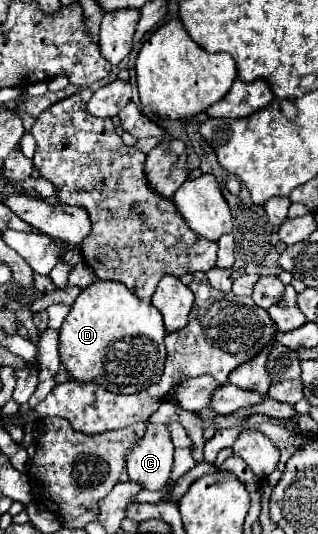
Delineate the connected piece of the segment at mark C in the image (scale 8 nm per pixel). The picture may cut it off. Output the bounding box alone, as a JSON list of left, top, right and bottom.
[127,423,173,501]

